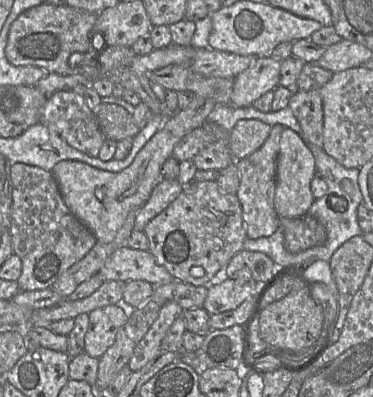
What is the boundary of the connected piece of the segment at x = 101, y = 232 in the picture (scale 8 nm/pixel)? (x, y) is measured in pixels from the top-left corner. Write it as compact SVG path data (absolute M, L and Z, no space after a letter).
M195 96L187 109L168 116L162 127L138 152L127 168L118 173L94 168L84 162L66 160L55 164L51 174L62 199L71 213L95 236L98 243L112 242L128 215L139 210L161 180L161 169L173 154L175 145L195 128L203 126L216 103L207 97Z

